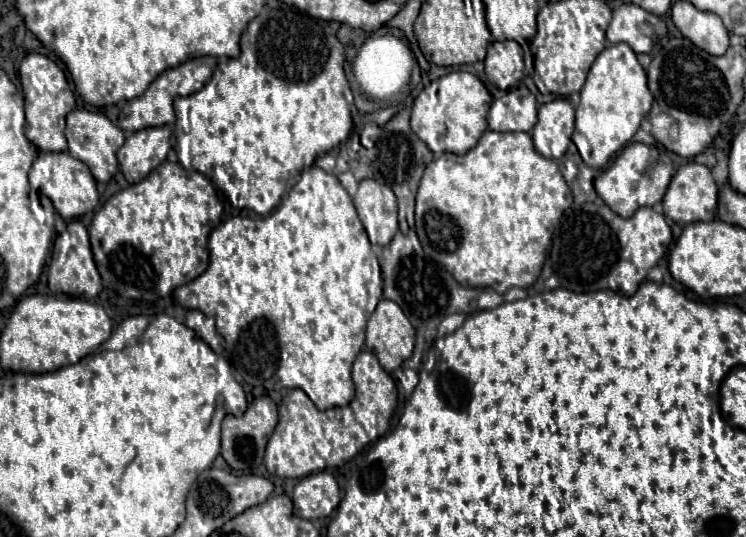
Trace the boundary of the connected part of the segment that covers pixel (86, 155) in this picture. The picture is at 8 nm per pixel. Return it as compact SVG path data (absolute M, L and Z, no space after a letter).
M73 110L66 117L65 137L68 152L87 164L97 182L109 182L113 174L119 170L117 166L117 150L125 142L123 130L117 128L105 114L95 114L89 110Z

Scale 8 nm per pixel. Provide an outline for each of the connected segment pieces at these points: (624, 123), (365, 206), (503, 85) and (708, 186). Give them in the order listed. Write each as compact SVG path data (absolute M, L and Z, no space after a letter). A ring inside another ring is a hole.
M627 44L607 46L593 62L587 82L581 90L581 102L575 116L575 142L583 162L591 168L601 168L607 160L621 150L639 130L643 116L649 112L653 96L647 88L647 74L639 64L635 52Z
M365 178L353 198L371 244L385 246L399 230L398 202L388 184Z
M514 40L493 42L484 60L487 78L501 90L517 86L527 75L527 69L533 66L534 57L529 43L521 45ZM531 58L532 61L529 61Z
M689 162L685 166L681 166L669 188L667 194L663 198L663 214L679 224L689 224L689 222L699 222L699 220L715 220L717 218L717 196L719 196L719 188L713 180L713 174L707 166L697 164L697 162Z

